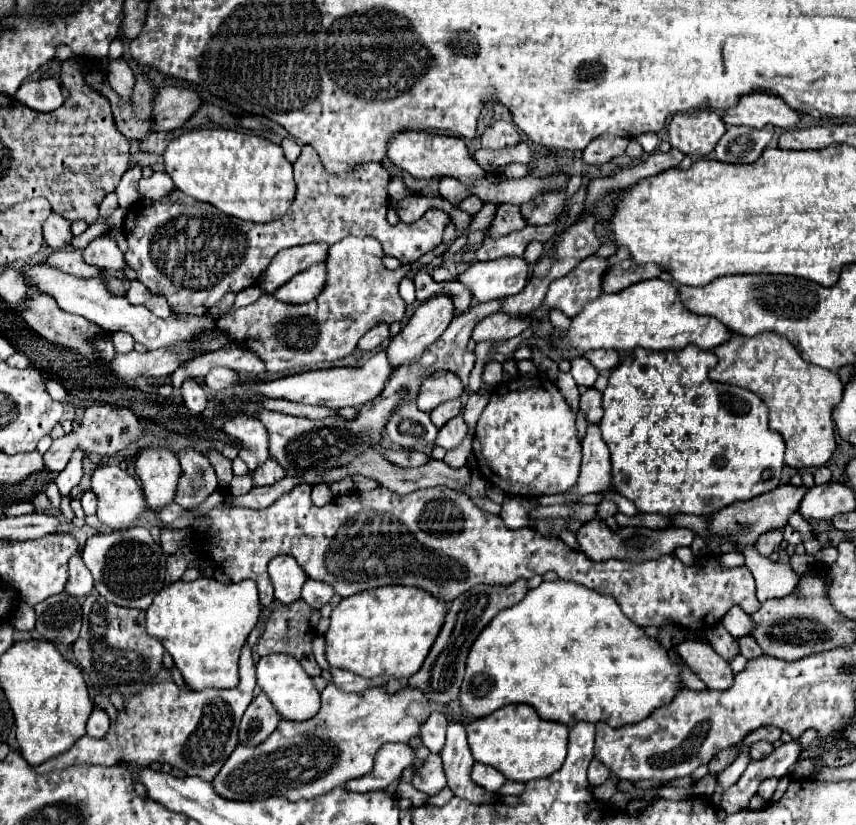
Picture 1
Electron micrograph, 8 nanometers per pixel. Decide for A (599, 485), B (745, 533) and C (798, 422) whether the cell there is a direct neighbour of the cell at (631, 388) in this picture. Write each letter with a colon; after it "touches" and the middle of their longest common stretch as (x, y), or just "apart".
A: touches (609, 457)
B: touches (745, 501)
C: touches (758, 397)

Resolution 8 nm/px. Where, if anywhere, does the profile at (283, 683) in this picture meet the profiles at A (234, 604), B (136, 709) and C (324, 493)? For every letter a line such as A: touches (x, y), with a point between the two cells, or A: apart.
A: apart
B: touches (255, 671)
C: apart

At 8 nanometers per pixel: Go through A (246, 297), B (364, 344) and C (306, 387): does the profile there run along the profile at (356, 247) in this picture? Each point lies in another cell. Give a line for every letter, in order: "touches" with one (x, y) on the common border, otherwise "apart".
A: touches (245, 305)
B: touches (368, 330)
C: touches (300, 369)

